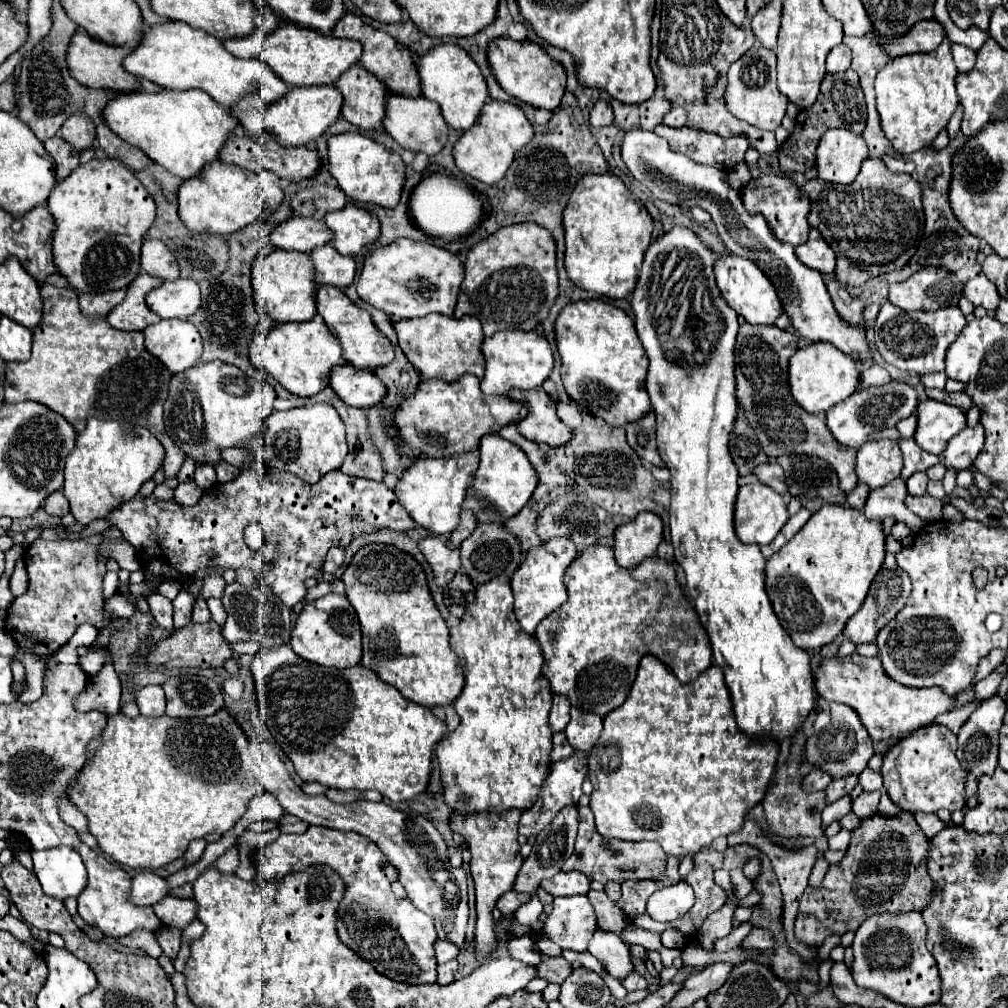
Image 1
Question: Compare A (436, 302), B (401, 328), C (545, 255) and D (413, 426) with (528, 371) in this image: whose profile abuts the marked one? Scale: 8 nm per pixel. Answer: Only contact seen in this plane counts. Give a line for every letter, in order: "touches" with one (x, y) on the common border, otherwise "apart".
A: apart
B: touches (483, 357)
C: touches (512, 329)
D: touches (489, 394)

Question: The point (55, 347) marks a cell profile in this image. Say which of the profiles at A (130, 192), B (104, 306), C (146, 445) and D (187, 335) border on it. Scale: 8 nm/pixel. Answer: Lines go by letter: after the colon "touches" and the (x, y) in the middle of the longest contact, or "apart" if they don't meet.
A: touches (74, 289)
B: touches (85, 315)
C: touches (129, 422)
D: touches (154, 355)

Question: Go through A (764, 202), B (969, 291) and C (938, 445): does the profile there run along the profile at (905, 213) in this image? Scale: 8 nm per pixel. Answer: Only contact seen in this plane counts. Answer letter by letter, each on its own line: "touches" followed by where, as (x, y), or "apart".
A: touches (810, 206)
B: apart
C: apart

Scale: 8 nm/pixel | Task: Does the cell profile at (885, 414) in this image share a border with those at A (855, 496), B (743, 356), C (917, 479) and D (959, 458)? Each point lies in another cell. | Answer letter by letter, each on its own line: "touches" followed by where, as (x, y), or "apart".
A: apart
B: touches (833, 435)
C: apart
D: apart

